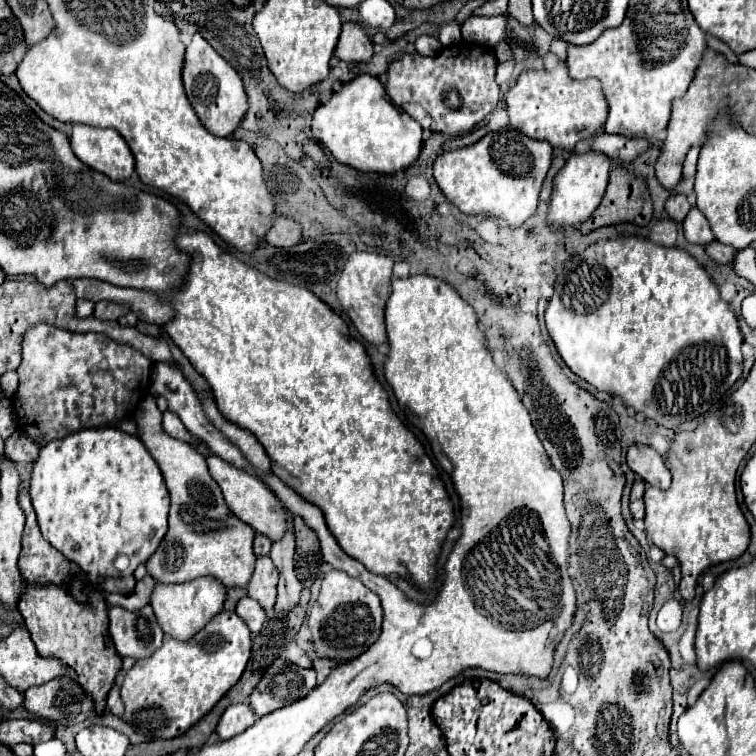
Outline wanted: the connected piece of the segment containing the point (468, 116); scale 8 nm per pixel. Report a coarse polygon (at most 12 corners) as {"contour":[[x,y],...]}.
{"contour":[[466,41],[392,61],[386,93],[432,133],[498,105],[496,57]]}

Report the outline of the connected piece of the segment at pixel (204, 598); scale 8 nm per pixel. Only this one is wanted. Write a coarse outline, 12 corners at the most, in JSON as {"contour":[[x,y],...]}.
{"contour":[[212,577],[156,583],[150,605],[162,631],[192,639],[224,607]]}

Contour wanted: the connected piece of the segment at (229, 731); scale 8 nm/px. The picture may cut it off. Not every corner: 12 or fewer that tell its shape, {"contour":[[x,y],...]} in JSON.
{"contour":[[248,703],[230,705],[216,725],[220,739],[244,733],[256,721]]}

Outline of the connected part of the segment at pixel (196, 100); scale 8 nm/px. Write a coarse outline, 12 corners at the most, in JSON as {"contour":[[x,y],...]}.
{"contour":[[198,33],[184,87],[200,123],[230,137],[248,111],[238,71]]}

